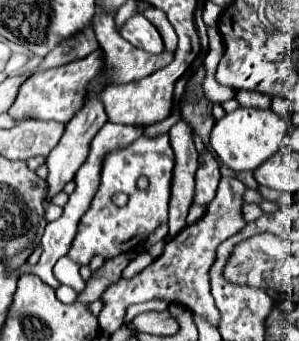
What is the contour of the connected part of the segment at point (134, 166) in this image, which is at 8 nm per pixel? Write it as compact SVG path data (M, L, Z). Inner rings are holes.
M169 135L157 137L139 137L125 149L111 151L105 155L101 165L101 183L93 197L89 211L83 215L77 235L73 239L69 257L79 265L89 265L93 255L103 255L111 259L119 253L133 251L129 245L143 243L149 233L153 233L159 225L167 223L167 209L171 197L171 177L173 177L175 155L169 145ZM145 175L149 179L147 189L137 189L137 177ZM113 193L127 193L129 203L125 207L115 207L111 201ZM127 245L127 247L123 247Z

